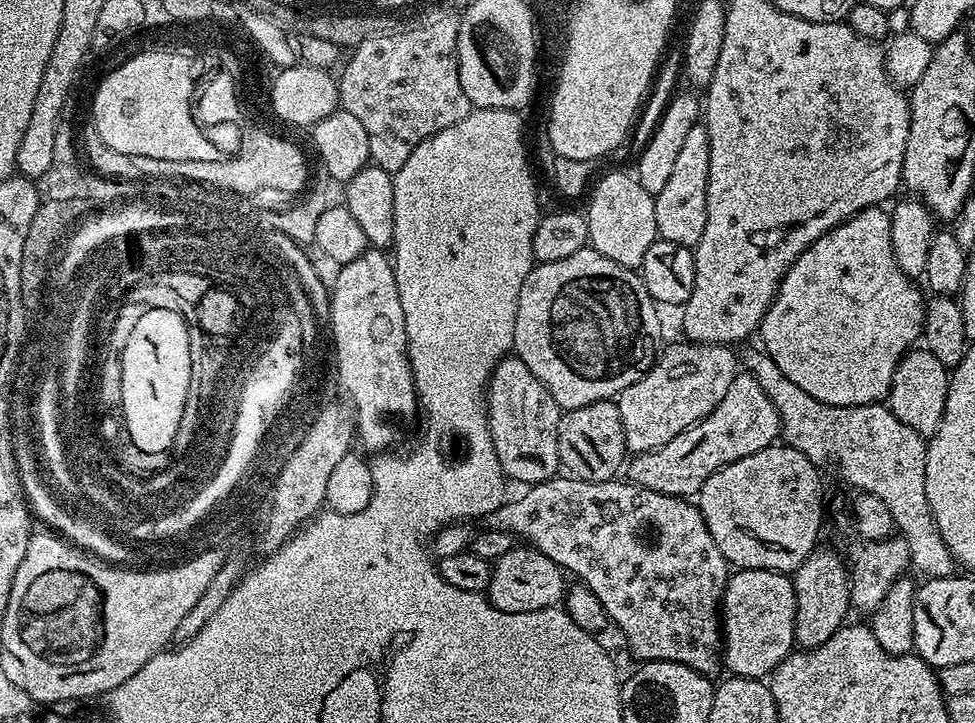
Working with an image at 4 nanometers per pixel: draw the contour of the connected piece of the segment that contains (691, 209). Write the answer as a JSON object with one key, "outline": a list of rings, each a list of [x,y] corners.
{"outline":[[[697,122],[694,130],[690,130],[690,134],[686,134],[682,150],[678,153],[678,159],[674,161],[674,170],[670,174],[666,186],[662,186],[662,190],[655,193],[654,222],[656,223],[656,234],[659,239],[674,242],[678,246],[695,249],[696,243],[702,238],[702,234],[706,234],[706,186],[709,178],[710,140],[703,123]]]}

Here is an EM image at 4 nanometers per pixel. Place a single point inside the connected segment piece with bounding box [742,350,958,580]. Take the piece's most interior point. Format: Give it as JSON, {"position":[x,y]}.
{"position":[865,444]}

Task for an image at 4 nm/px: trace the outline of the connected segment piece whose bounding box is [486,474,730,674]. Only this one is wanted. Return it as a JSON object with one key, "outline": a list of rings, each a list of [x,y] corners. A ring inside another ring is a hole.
{"outline":[[[567,474],[557,475],[555,478],[551,480],[547,480],[546,482],[542,482],[541,484],[533,484],[531,486],[525,487],[523,489],[524,492],[520,497],[517,498],[516,501],[512,501],[512,498],[505,499],[504,503],[499,504],[492,512],[488,513],[486,517],[486,523],[492,527],[491,531],[496,534],[511,534],[513,537],[519,538],[521,536],[521,541],[527,542],[531,547],[535,548],[536,551],[541,552],[542,554],[546,554],[546,558],[550,558],[556,564],[559,564],[561,569],[573,572],[574,575],[577,576],[579,583],[583,585],[583,587],[589,588],[590,591],[596,595],[598,598],[598,602],[602,602],[602,606],[606,610],[606,614],[608,615],[609,621],[614,625],[616,624],[616,628],[618,631],[624,635],[624,640],[628,643],[628,648],[633,652],[634,655],[637,656],[637,661],[647,662],[649,660],[661,660],[662,662],[676,662],[681,664],[682,666],[686,666],[687,668],[693,668],[696,672],[703,672],[705,674],[712,674],[712,671],[717,667],[718,669],[722,664],[722,601],[724,598],[724,585],[727,584],[728,578],[730,575],[730,565],[727,558],[722,554],[722,550],[718,550],[718,546],[714,542],[714,538],[710,534],[710,530],[706,526],[706,522],[702,518],[702,514],[700,513],[699,507],[695,503],[689,502],[687,499],[678,497],[678,496],[667,496],[666,494],[662,494],[661,492],[655,492],[654,490],[650,490],[649,488],[639,488],[637,484],[631,482],[625,482],[623,479],[613,478],[610,480],[603,480],[602,482],[586,482],[585,480],[577,480]]]}

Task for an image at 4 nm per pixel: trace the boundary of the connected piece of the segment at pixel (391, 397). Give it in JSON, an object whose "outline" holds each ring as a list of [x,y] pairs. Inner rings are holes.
{"outline":[[[369,247],[361,256],[354,258],[354,262],[339,265],[336,281],[330,284],[329,306],[332,328],[330,336],[337,339],[340,349],[340,376],[344,385],[352,389],[356,396],[358,418],[356,431],[372,448],[388,450],[400,432],[403,420],[412,420],[418,416],[418,393],[416,381],[412,375],[412,364],[408,361],[408,339],[406,326],[402,314],[402,302],[398,298],[396,285],[396,271],[392,268],[392,261],[379,252],[379,247]]]}

